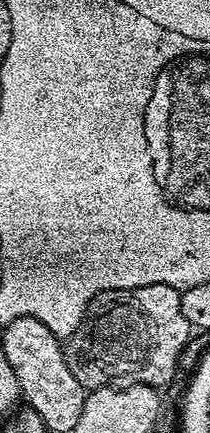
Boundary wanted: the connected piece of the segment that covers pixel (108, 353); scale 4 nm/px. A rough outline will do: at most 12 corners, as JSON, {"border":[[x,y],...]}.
{"border":[[172,285],[102,291],[64,343],[87,392],[165,388],[192,334]]}

